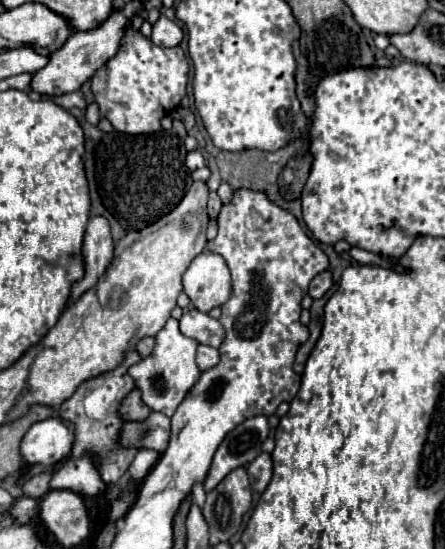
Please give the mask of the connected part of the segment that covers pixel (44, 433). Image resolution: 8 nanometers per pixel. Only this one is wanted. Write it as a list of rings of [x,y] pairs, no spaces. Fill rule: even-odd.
[[[52,416],[36,422],[22,438],[22,456],[30,464],[52,466],[70,456],[74,444],[72,422]]]

